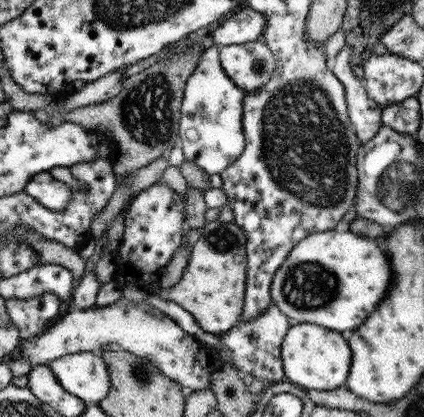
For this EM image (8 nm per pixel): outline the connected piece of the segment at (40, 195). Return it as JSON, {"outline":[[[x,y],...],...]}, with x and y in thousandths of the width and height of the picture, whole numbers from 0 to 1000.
{"outline":[[[116,410],[85,417],[57,458],[116,504],[149,506],[170,480],[172,458],[158,441],[130,429]]]}

